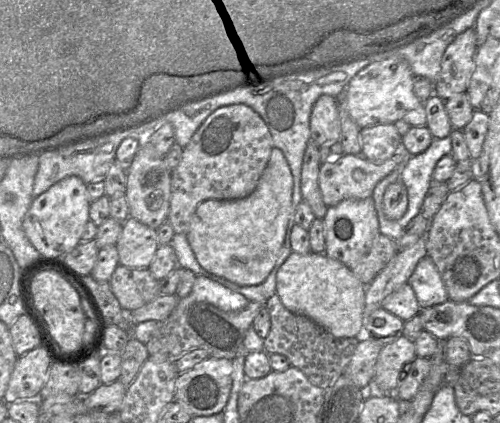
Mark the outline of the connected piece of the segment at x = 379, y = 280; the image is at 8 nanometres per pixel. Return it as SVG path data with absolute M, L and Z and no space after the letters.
M426 235L412 246L400 249L388 265L367 286L365 291L364 321L383 301L400 286L408 283L418 262L427 256Z

